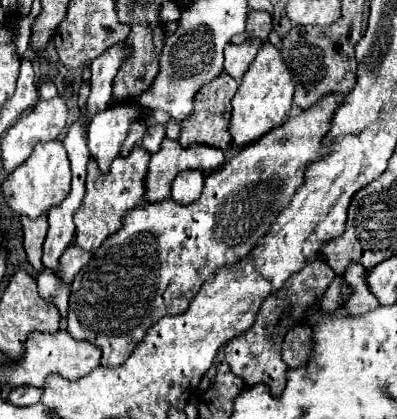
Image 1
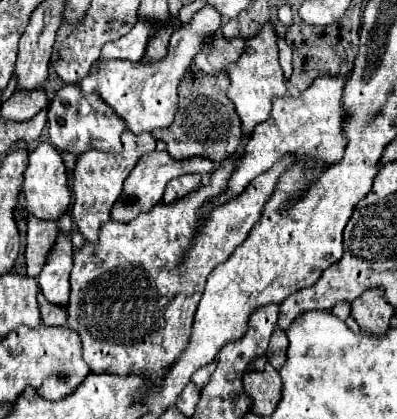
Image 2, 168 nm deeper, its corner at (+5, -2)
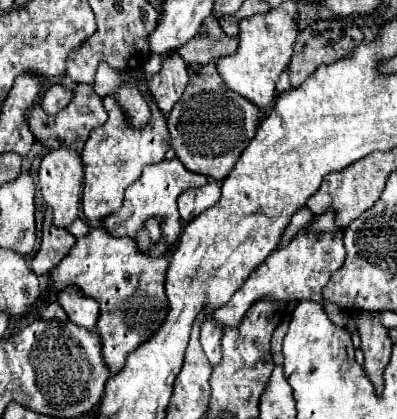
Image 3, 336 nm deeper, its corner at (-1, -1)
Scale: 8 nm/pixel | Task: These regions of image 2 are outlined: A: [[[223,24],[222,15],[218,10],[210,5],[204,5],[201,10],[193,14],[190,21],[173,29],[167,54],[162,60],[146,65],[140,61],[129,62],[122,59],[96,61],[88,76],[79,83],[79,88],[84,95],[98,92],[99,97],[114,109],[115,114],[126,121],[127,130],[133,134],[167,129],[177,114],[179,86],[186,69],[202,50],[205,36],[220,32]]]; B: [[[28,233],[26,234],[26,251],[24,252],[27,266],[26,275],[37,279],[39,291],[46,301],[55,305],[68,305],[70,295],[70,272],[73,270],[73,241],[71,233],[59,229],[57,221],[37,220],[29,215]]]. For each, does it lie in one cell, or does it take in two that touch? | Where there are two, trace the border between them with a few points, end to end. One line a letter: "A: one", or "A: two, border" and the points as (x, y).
A: one
B: two, border (59, 229), (47, 254), (37, 278)

